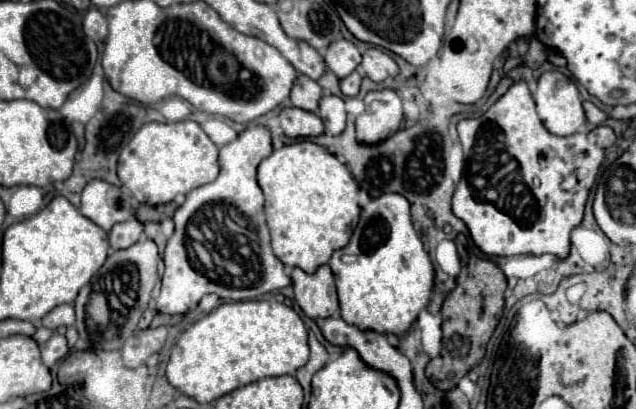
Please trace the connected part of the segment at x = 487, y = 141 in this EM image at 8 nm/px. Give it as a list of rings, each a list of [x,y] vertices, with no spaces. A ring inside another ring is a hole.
[[[520,80],[482,116],[460,120],[458,134],[466,162],[452,196],[452,212],[466,222],[476,246],[490,256],[568,256],[570,232],[582,222],[588,192],[604,150],[614,144],[614,132],[598,126],[588,134],[550,134],[536,114],[528,84]],[[566,176],[576,176],[576,184],[568,190],[560,184]]]

